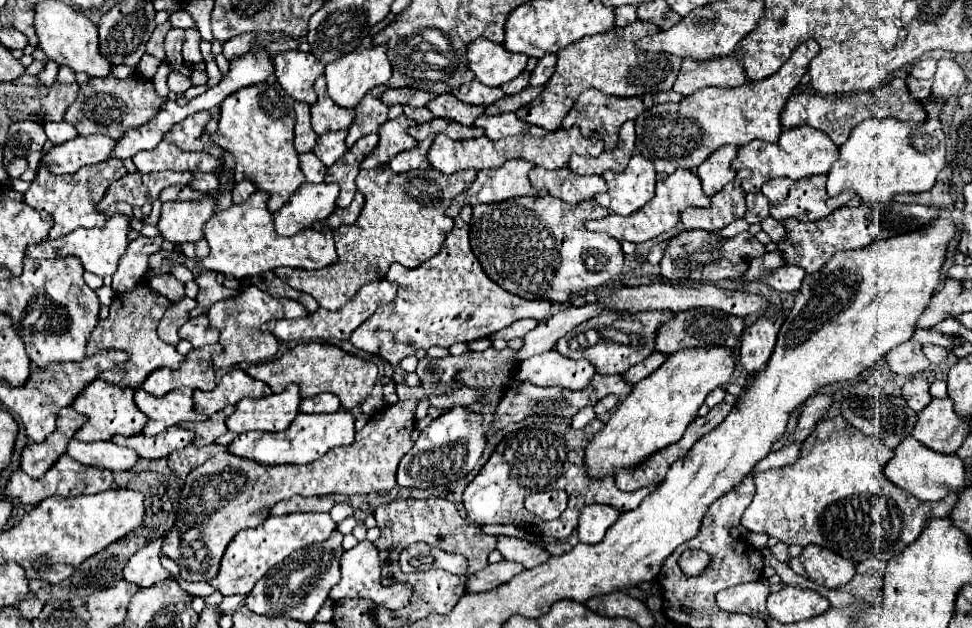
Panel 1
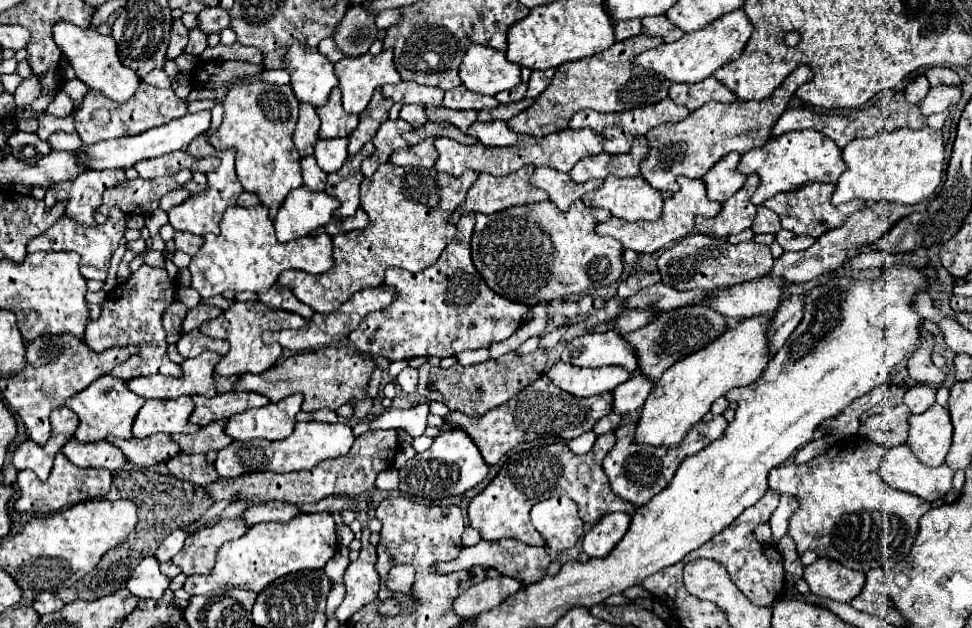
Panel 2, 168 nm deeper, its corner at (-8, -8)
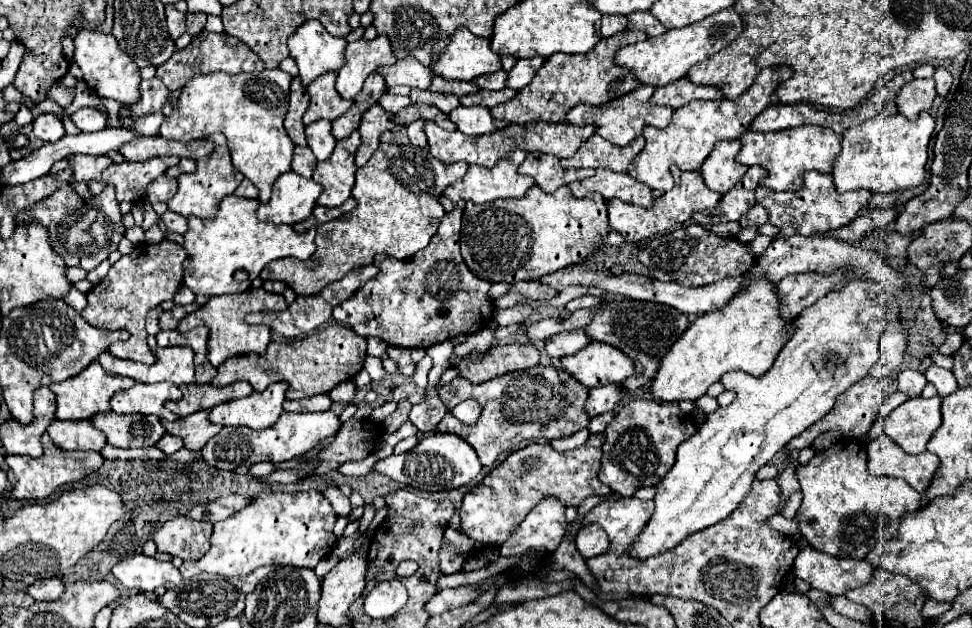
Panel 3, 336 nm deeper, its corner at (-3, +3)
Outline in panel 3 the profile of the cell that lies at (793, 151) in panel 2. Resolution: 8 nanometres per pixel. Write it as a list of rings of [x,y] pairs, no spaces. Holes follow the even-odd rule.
[[[802,125],[802,127],[784,129],[784,131],[768,131],[768,133],[748,131],[744,133],[744,137],[740,137],[740,143],[742,143],[742,149],[736,161],[746,167],[752,167],[752,165],[764,167],[768,171],[768,177],[762,181],[762,185],[774,191],[800,189],[804,185],[806,171],[830,173],[832,159],[836,157],[836,153],[840,153],[840,135],[828,127],[818,127],[818,125],[816,127]]]

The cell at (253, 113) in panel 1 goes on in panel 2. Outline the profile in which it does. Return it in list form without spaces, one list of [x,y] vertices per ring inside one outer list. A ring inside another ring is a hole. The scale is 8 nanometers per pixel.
[[[255,82],[255,84],[241,84],[235,86],[227,92],[225,96],[225,116],[223,116],[223,124],[219,128],[219,132],[215,136],[211,136],[211,144],[217,150],[227,150],[227,148],[235,148],[237,150],[237,158],[235,158],[235,166],[237,166],[237,178],[243,184],[243,190],[253,192],[259,196],[261,204],[265,204],[269,208],[269,216],[271,220],[277,216],[285,196],[303,186],[303,176],[301,176],[301,166],[299,166],[299,152],[293,144],[293,132],[295,132],[295,124],[297,124],[297,112],[299,112],[299,102],[291,90],[291,86],[275,86],[275,84],[267,84],[267,82]]]

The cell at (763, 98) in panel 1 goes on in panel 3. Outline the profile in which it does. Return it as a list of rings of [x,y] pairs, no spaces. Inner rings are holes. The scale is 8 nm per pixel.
[[[768,67],[758,73],[752,87],[742,93],[738,99],[728,101],[694,101],[678,111],[674,111],[672,121],[666,129],[656,127],[644,127],[644,139],[646,147],[632,159],[626,173],[634,177],[636,181],[648,185],[654,191],[668,191],[674,185],[674,179],[670,175],[670,165],[676,163],[682,171],[696,171],[702,167],[704,159],[710,155],[712,147],[722,139],[740,139],[742,133],[748,131],[750,123],[758,113],[762,113],[770,105],[770,97],[776,91],[776,87],[792,77],[790,67]]]

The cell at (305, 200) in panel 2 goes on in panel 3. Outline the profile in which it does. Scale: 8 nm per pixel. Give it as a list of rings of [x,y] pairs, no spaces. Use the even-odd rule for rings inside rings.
[[[288,171],[274,181],[270,201],[260,203],[256,215],[258,219],[274,225],[300,223],[312,215],[320,193],[322,187],[318,183],[312,179],[302,179],[294,171]]]

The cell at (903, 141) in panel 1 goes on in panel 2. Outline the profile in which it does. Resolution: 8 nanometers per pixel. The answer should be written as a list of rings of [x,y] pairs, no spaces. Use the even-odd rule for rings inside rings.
[[[923,126],[921,130],[899,128],[895,132],[879,132],[871,138],[855,138],[843,150],[847,170],[835,184],[833,204],[839,206],[853,198],[891,200],[899,204],[919,204],[927,200],[943,176],[945,142],[939,130]]]

